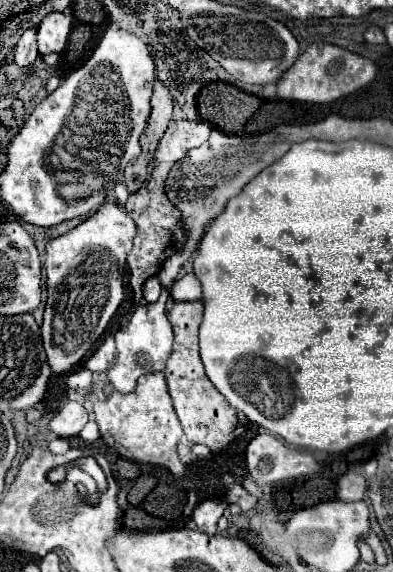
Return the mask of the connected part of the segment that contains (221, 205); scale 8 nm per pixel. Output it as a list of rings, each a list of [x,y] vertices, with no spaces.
[[[285,125],[271,133],[255,137],[255,143],[253,143],[253,139],[229,137],[229,135],[223,135],[221,131],[213,129],[209,143],[193,149],[185,159],[181,159],[181,163],[177,163],[177,167],[173,167],[173,171],[169,173],[167,195],[169,195],[169,201],[173,205],[177,205],[181,209],[181,213],[185,215],[185,229],[189,231],[189,239],[187,239],[183,251],[179,251],[177,255],[171,255],[163,263],[163,269],[159,271],[159,283],[163,289],[171,291],[171,285],[175,283],[179,269],[183,267],[185,261],[189,261],[193,257],[197,243],[205,231],[205,225],[211,223],[225,209],[227,201],[231,197],[239,195],[241,189],[261,169],[265,169],[271,163],[275,163],[277,159],[281,159],[293,143],[303,143],[307,139],[311,139],[311,125],[301,125],[301,127]]]

